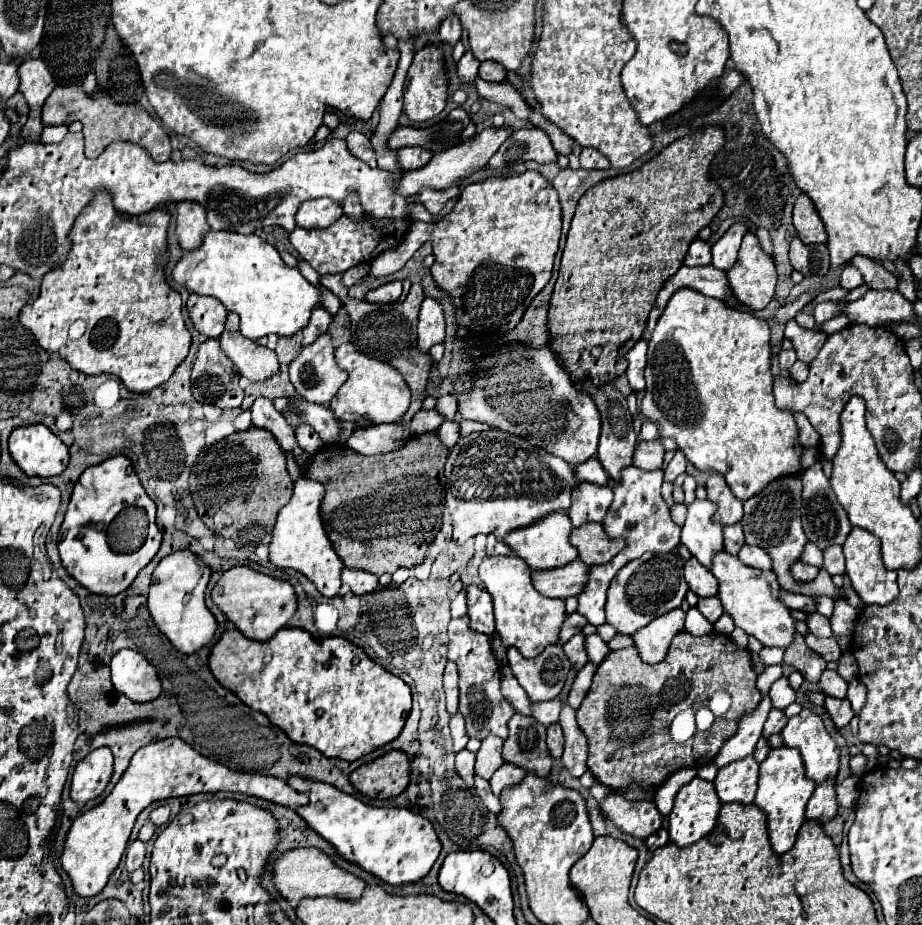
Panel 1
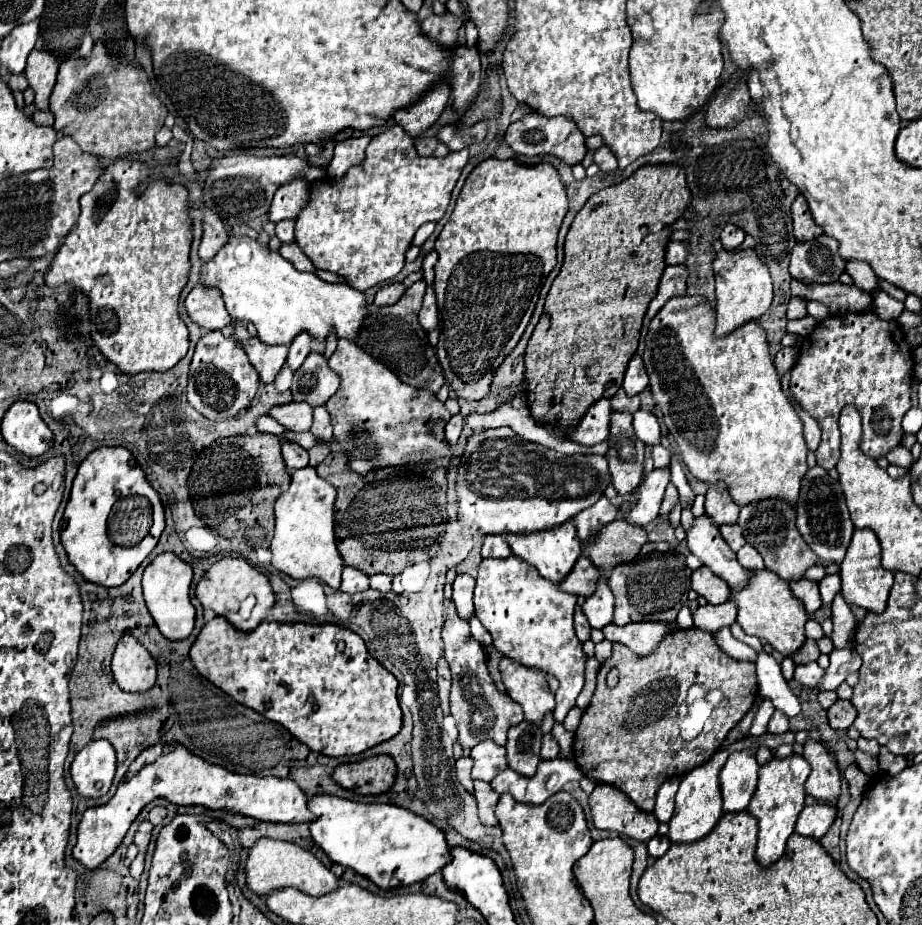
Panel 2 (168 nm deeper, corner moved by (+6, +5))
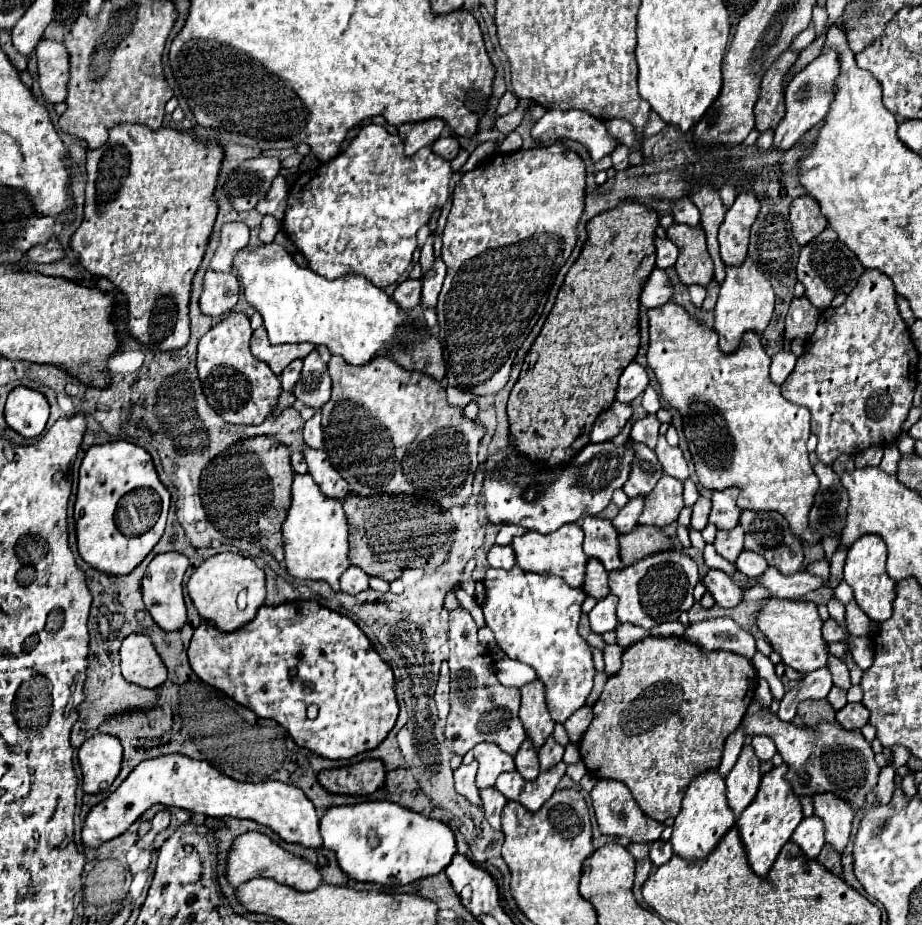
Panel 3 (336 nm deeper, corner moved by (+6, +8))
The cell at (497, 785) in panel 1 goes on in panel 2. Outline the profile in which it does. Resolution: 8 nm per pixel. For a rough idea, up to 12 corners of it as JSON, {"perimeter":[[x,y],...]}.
{"perimeter":[[541,761],[533,777],[505,769],[491,781],[499,795],[541,805],[583,773],[575,761]]}

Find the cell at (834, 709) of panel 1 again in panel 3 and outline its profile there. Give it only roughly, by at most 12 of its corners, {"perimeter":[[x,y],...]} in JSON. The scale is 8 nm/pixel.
{"perimeter":[[847,704],[835,718],[845,730],[859,730],[869,720],[861,704]]}

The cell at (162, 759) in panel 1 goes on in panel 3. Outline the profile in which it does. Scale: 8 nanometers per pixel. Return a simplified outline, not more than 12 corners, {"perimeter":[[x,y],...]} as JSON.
{"perimeter":[[185,754],[141,762],[91,808],[83,846],[121,836],[153,804],[249,818],[321,846],[309,798],[239,782]]}

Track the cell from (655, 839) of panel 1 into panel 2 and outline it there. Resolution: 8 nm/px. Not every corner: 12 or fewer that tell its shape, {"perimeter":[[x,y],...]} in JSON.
{"perimeter":[[663,835],[647,843],[647,851],[653,859],[665,855],[671,841]]}

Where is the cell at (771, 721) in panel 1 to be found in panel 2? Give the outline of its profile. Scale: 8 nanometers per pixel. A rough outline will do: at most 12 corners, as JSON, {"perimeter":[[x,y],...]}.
{"perimeter":[[775,711],[767,731],[781,735],[789,731],[789,719]]}

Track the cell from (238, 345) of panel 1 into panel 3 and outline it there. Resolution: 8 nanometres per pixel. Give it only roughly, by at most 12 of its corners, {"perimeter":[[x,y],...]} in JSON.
{"perimeter":[[265,328],[251,336],[251,354],[281,374],[295,358],[305,358],[313,344],[281,344],[267,340]]}

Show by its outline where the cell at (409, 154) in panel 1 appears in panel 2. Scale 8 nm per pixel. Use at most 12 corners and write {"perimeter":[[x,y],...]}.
{"perimeter":[[435,137],[415,139],[421,157],[447,157],[449,149]]}

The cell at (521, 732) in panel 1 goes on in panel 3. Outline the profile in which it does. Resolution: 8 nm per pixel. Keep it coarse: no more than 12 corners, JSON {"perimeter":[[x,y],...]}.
{"perimeter":[[529,738],[515,754],[517,772],[533,780],[539,774],[537,750]]}

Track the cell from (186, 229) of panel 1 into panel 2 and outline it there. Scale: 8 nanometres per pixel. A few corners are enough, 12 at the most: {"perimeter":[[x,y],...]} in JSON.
{"perimeter":[[205,209],[205,235],[199,247],[203,261],[225,247],[231,229]]}

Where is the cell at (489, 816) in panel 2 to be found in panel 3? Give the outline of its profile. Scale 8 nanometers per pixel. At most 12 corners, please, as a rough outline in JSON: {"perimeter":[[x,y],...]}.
{"perimeter":[[483,788],[483,812],[495,830],[507,798],[495,788]]}

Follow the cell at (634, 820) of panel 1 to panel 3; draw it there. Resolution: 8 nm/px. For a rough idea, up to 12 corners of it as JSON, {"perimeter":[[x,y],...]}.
{"perimeter":[[597,780],[591,802],[603,834],[655,842],[663,822],[645,816],[629,788]]}

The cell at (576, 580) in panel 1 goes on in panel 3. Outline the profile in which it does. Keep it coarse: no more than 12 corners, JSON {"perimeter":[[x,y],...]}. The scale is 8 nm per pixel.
{"perimeter":[[589,558],[585,594],[601,600],[609,594],[605,568]]}

